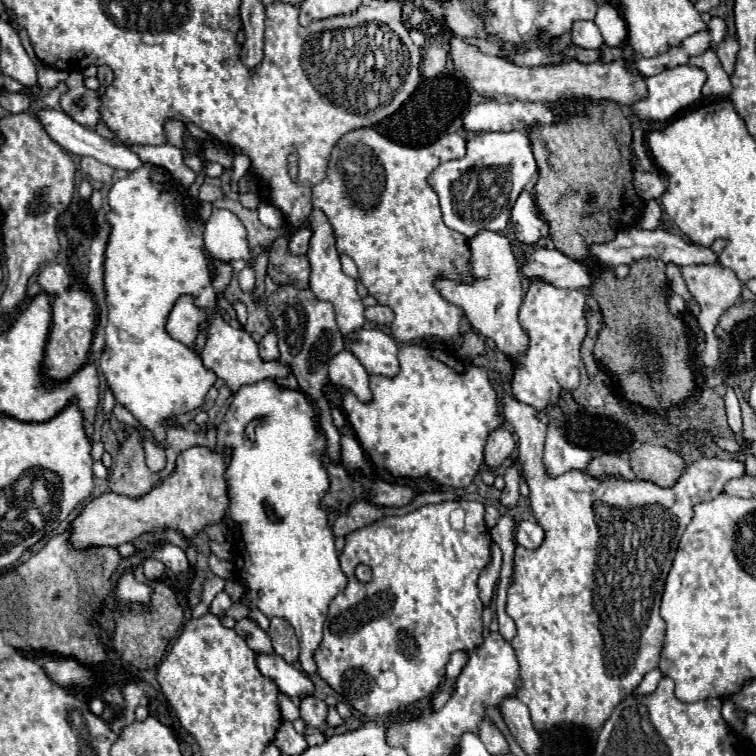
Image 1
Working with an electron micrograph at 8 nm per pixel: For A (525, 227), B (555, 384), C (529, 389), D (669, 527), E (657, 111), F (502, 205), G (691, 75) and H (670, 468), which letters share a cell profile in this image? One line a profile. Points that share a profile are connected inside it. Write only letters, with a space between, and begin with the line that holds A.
A
B C
D
E G
F
H

